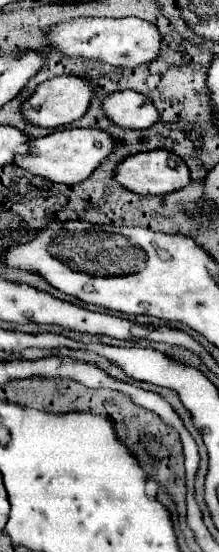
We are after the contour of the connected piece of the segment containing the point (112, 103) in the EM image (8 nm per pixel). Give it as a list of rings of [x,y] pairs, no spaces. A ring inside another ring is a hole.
[[[113,92],[103,98],[103,114],[123,130],[143,130],[157,122],[155,106],[139,92]]]

